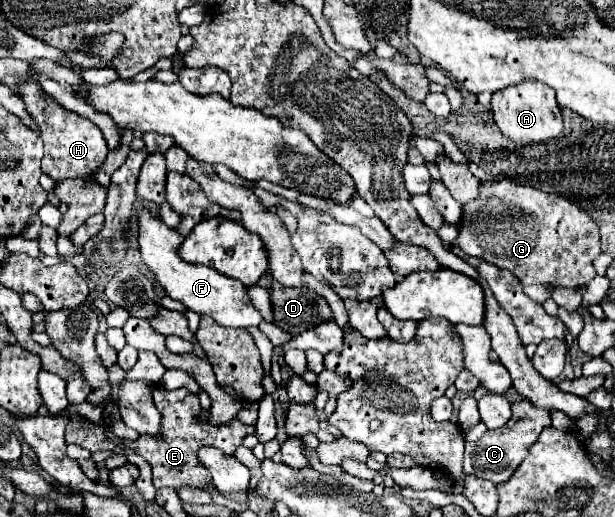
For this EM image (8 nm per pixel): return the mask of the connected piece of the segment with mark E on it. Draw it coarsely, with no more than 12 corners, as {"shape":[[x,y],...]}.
{"shape":[[155,388],[163,438],[125,442],[155,488],[211,484],[201,446],[231,456],[255,426],[196,423],[199,398]]}

